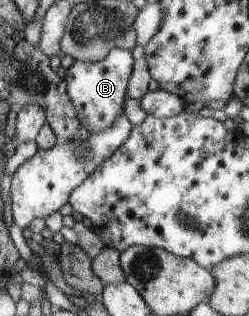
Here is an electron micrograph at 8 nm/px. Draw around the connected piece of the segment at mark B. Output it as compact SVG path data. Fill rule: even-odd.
M113 48L108 56L101 62L74 61L67 71L64 79L66 90L73 102L77 117L81 125L90 134L103 132L116 123L123 113L123 103L127 99L127 81L131 77L131 67L134 59L131 51L123 51L123 48Z

